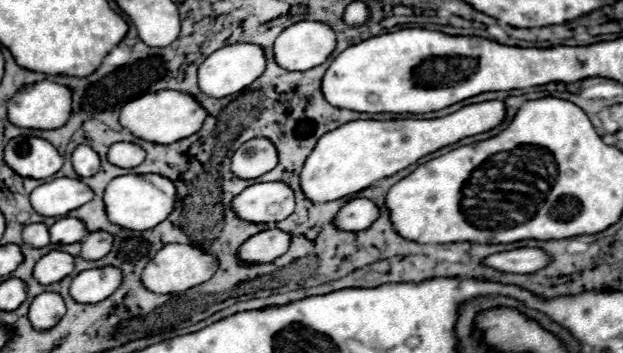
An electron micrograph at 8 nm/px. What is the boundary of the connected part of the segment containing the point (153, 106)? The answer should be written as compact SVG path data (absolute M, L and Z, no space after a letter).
M158 91L158 93L148 93L126 103L120 111L120 125L138 139L152 141L152 143L174 143L174 141L194 135L202 127L206 115L208 113L200 107L200 103L186 93Z

